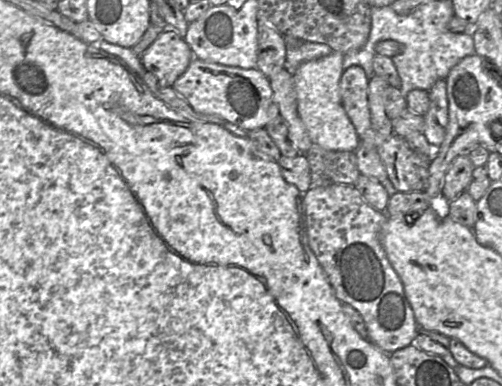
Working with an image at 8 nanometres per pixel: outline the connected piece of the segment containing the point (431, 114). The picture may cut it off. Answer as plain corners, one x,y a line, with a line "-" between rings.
446,80
437,81
428,91
430,107
424,116
424,135
427,141
436,148
440,148
446,135
449,122

